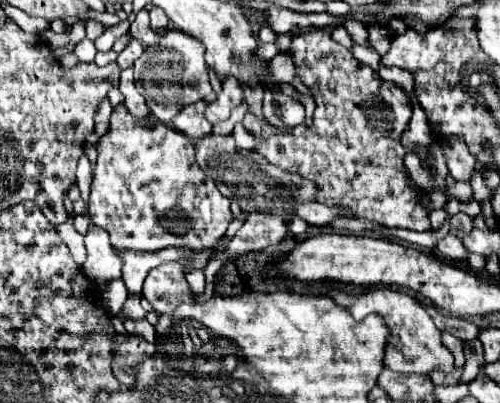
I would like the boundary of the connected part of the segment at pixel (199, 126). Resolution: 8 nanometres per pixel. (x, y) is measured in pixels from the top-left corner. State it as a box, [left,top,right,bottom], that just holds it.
[172,100,212,140]

